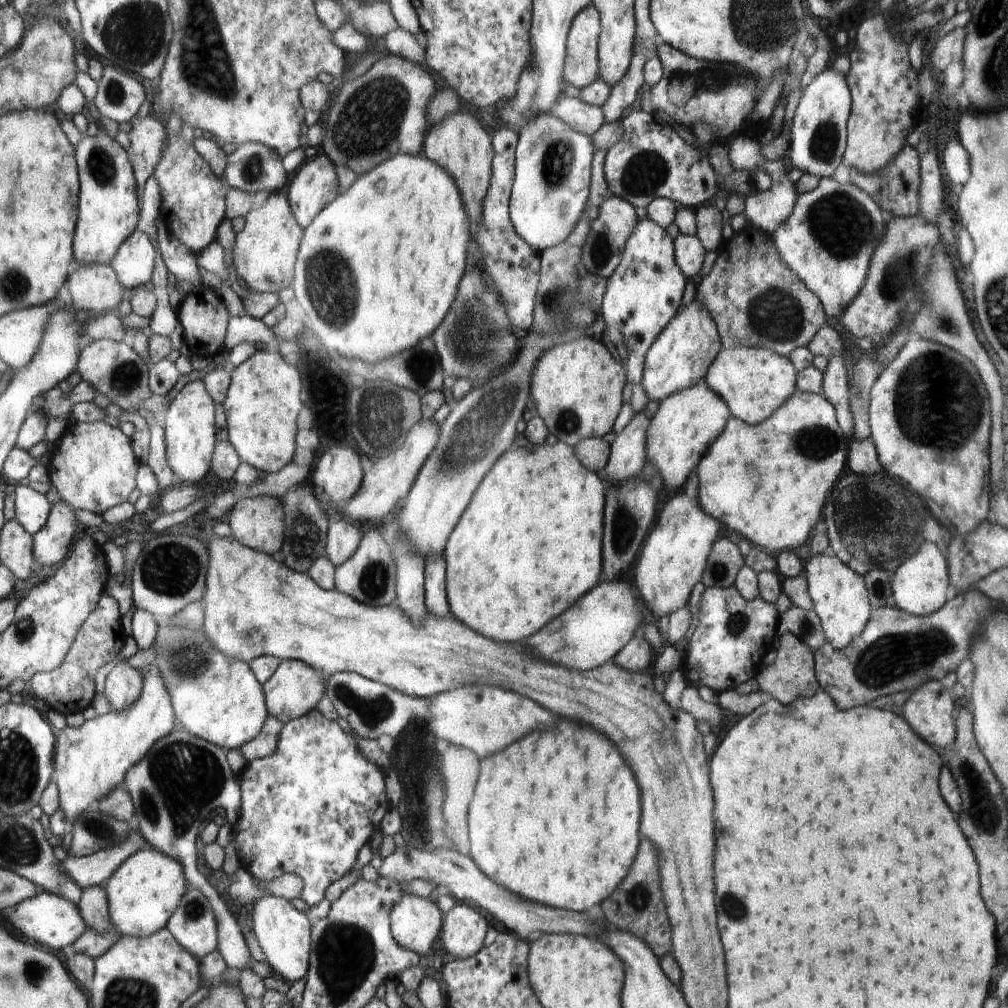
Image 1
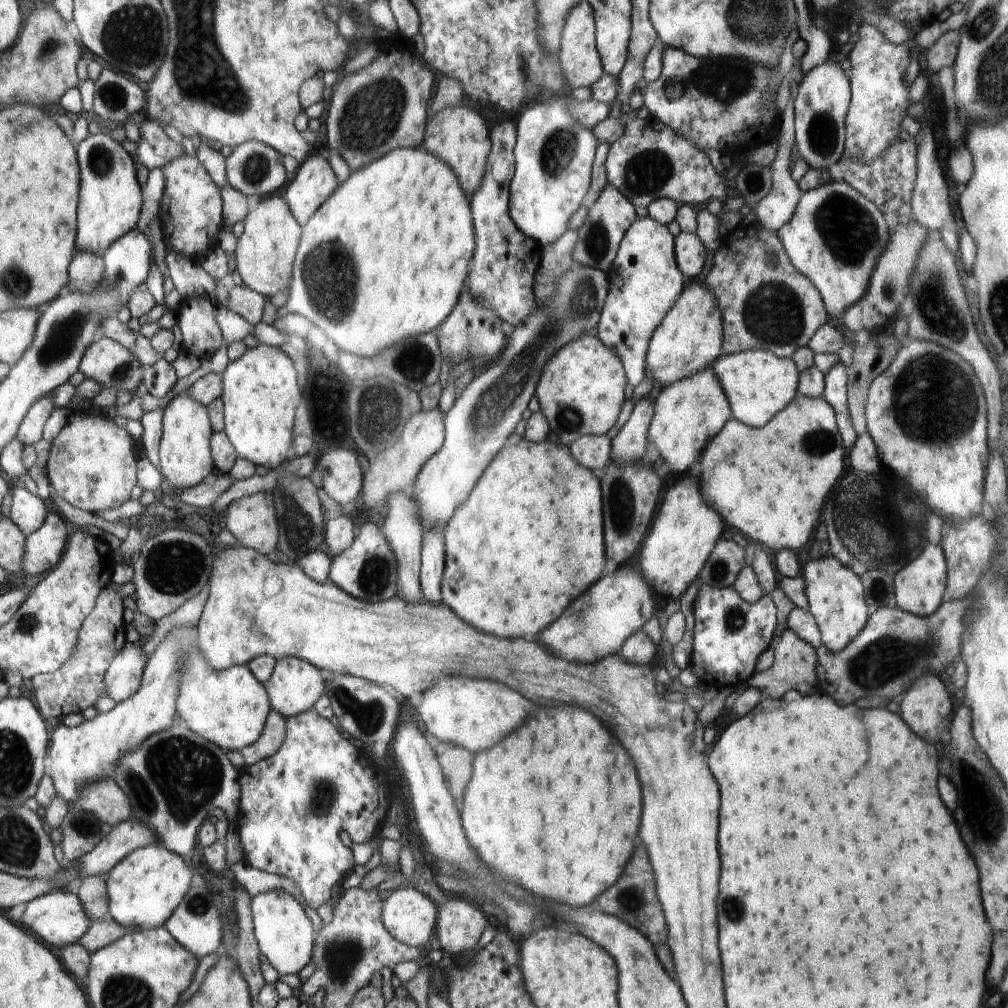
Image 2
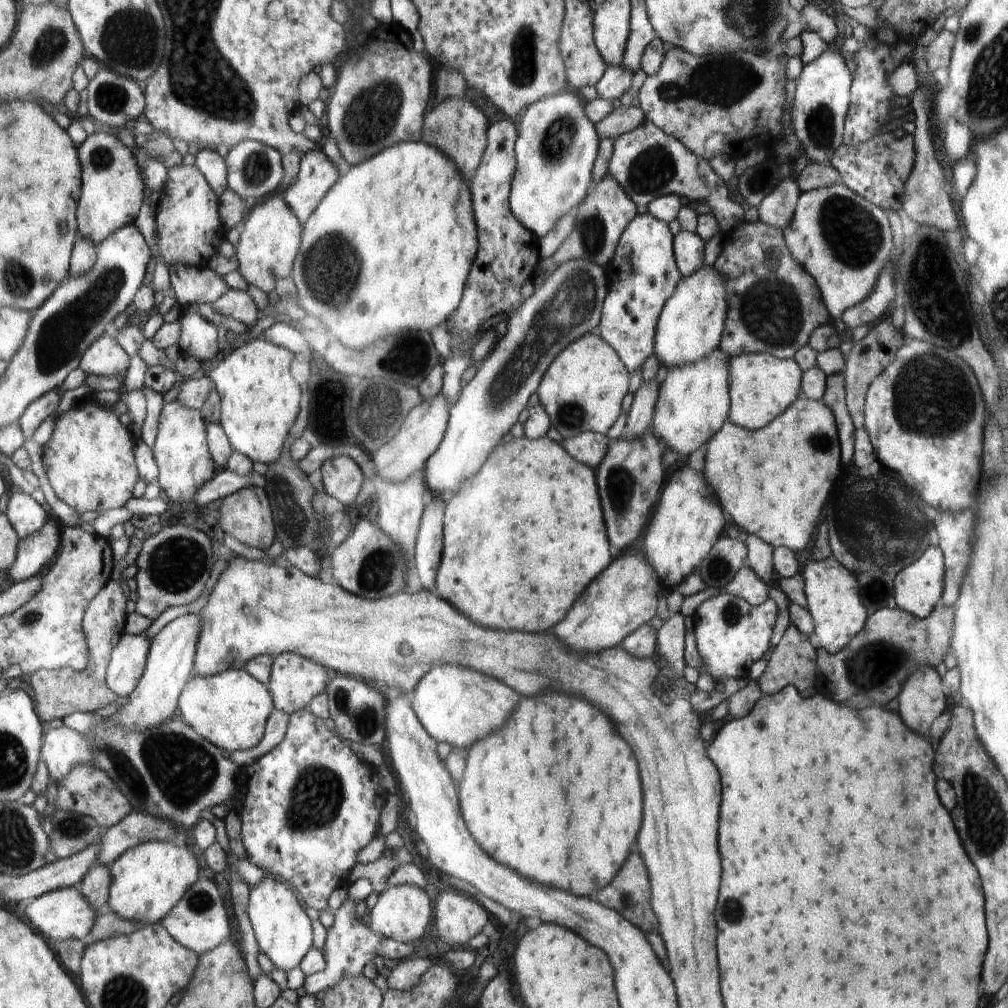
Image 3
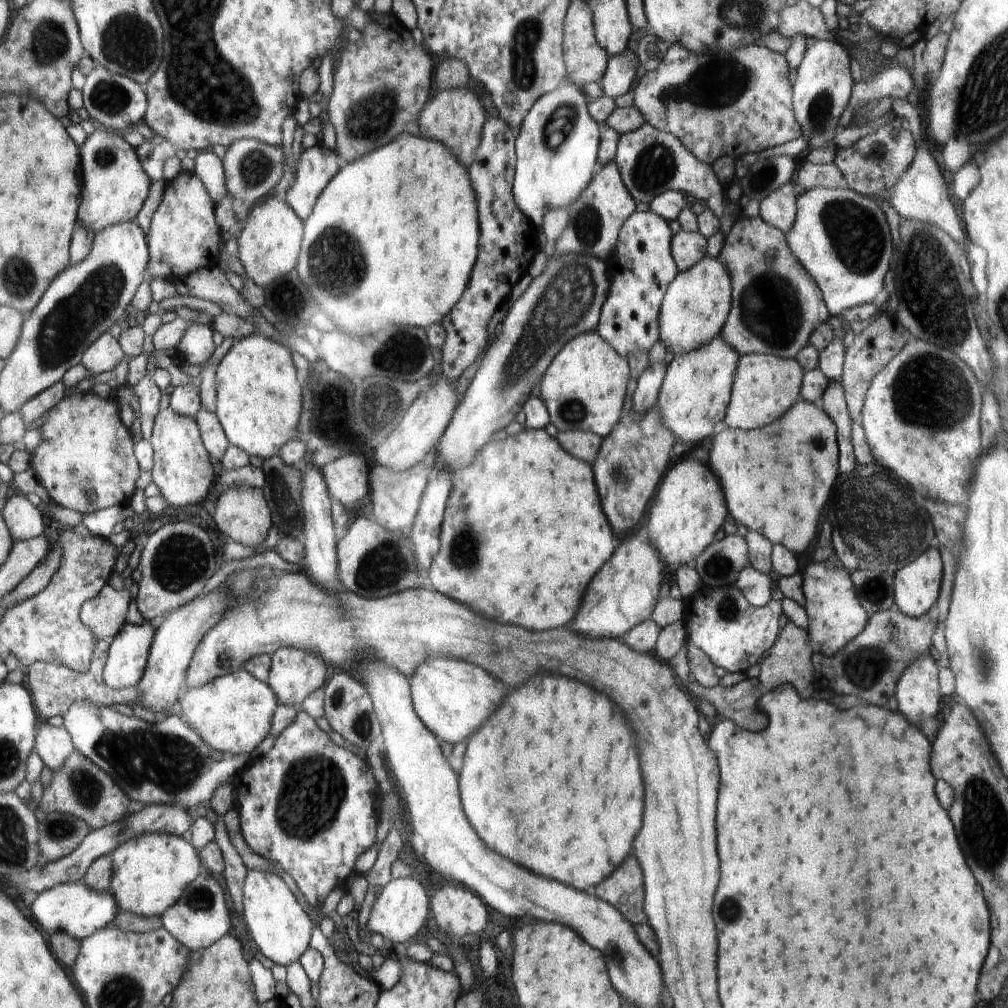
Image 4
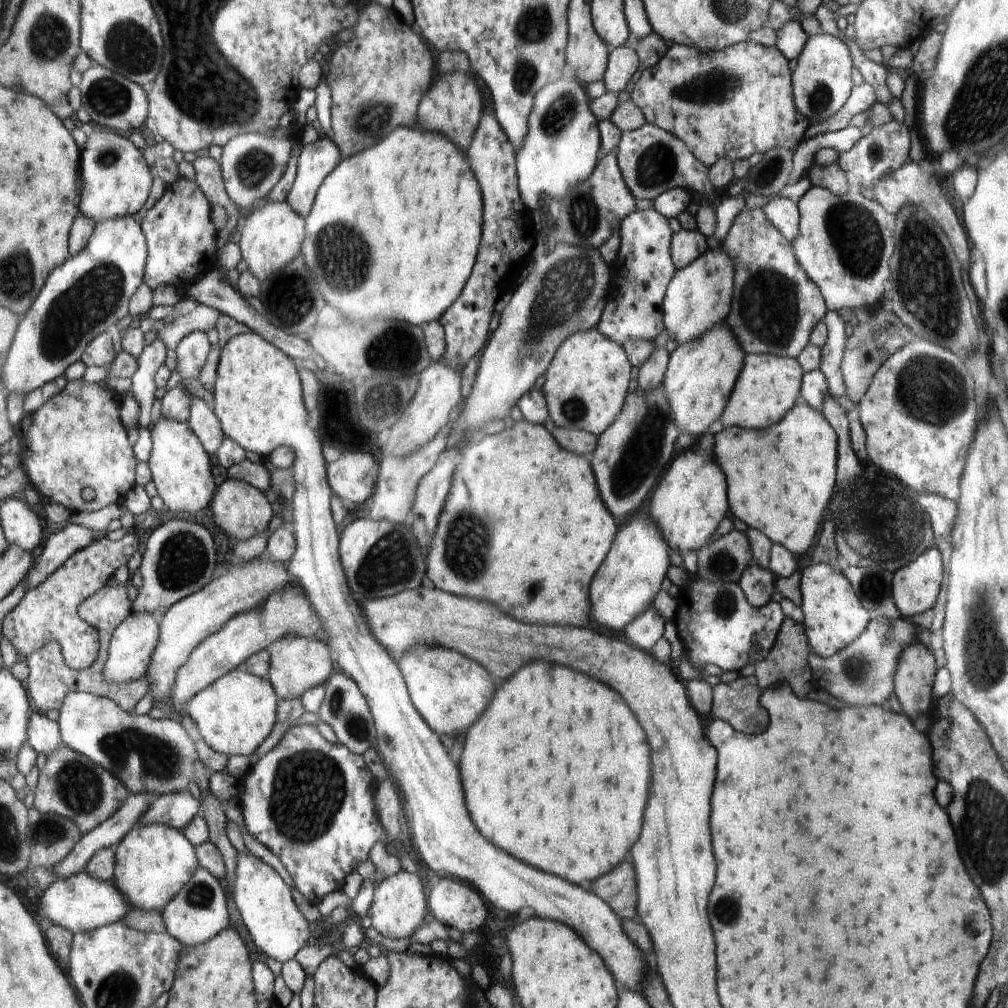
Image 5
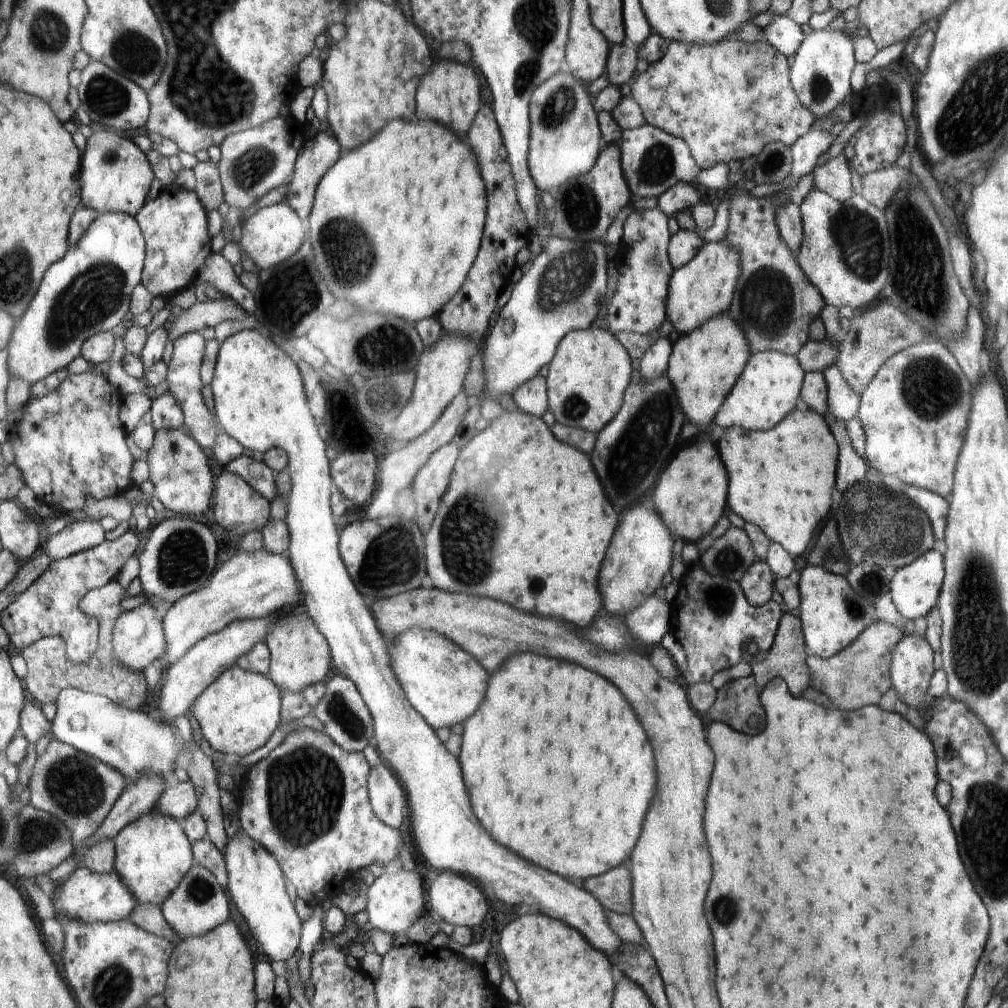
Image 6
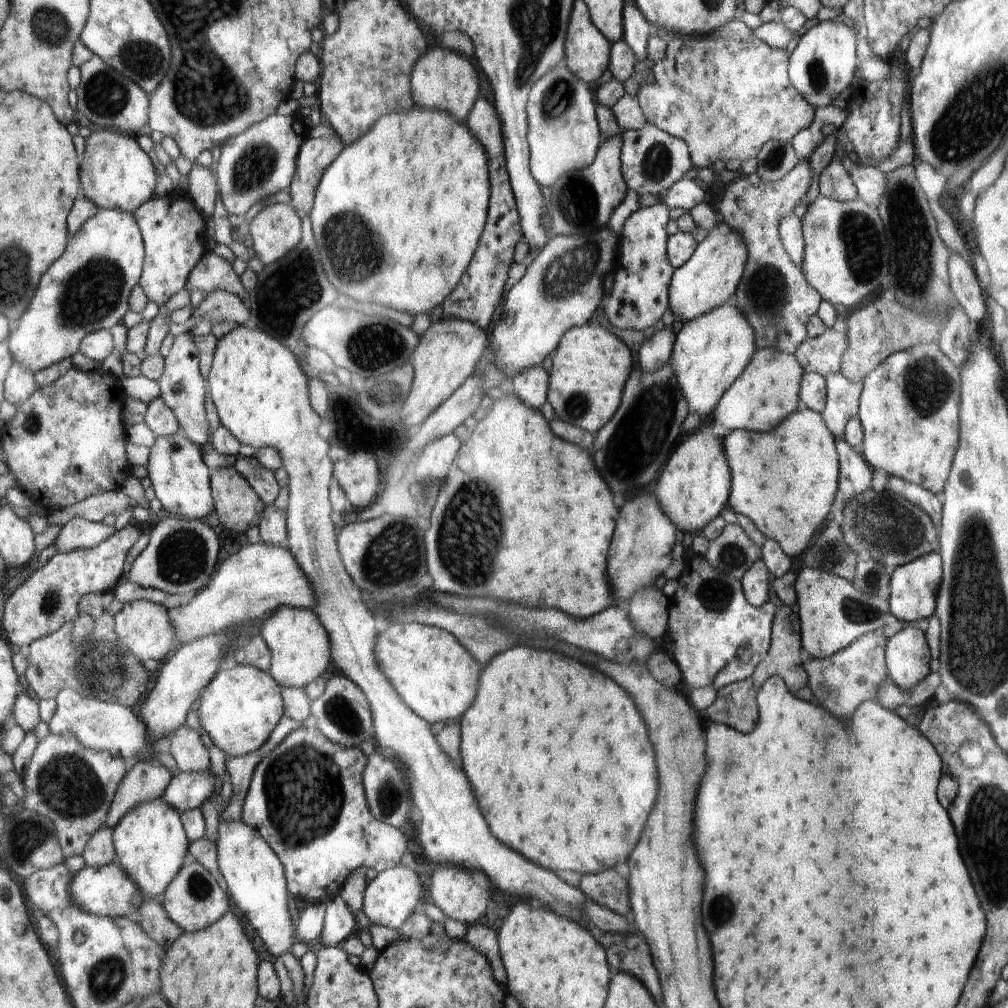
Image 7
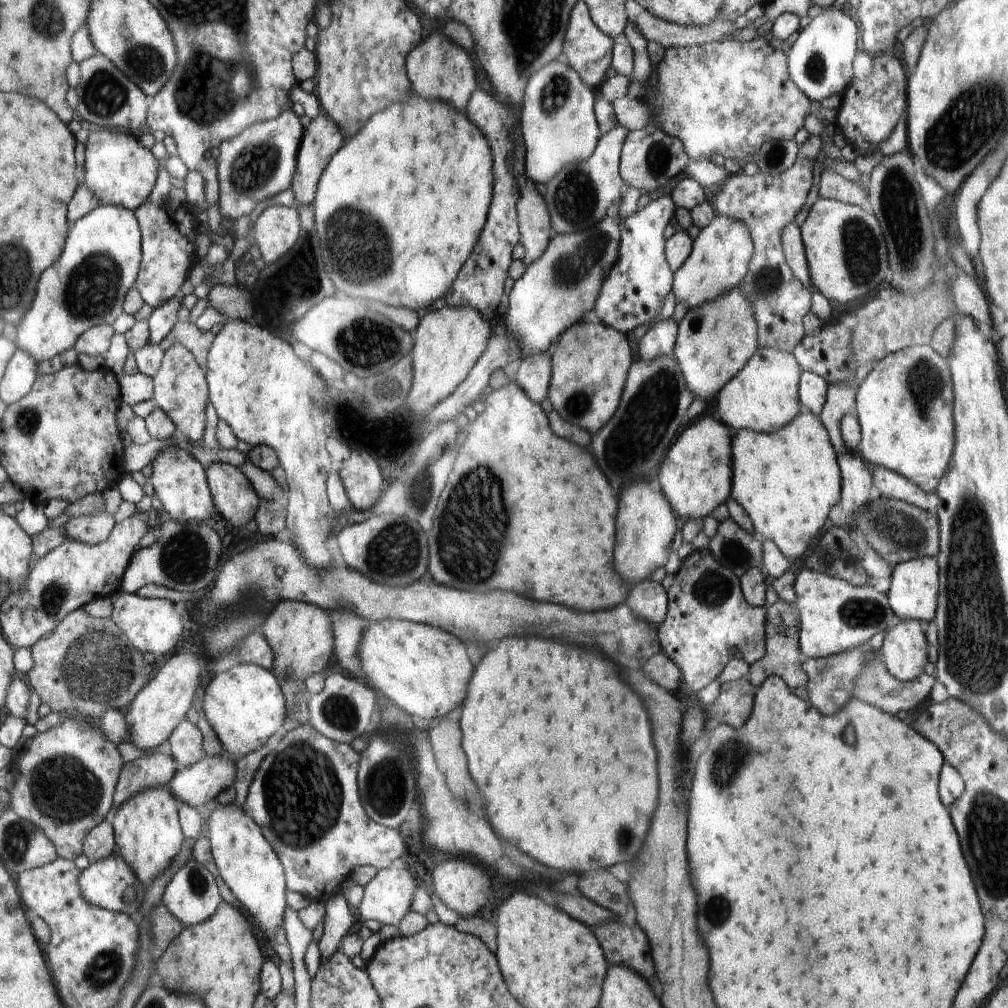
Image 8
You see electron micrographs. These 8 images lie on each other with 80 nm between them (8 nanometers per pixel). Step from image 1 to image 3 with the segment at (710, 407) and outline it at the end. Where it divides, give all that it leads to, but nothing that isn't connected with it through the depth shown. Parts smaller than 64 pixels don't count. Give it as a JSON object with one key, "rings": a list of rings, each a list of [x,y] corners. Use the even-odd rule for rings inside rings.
{"rings":[[[718,348],[694,365],[668,370],[655,404],[650,432],[660,440],[666,440],[666,448],[678,452],[680,460],[686,460],[704,446],[728,420],[729,358]]]}

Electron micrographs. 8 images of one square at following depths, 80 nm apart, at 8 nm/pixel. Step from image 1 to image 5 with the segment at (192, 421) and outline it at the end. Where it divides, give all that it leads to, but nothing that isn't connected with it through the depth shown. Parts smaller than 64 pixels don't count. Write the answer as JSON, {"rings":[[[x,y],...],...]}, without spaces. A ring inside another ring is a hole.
{"rings":[[[160,417],[151,429],[152,448],[149,458],[151,480],[164,504],[175,514],[204,509],[214,496],[216,484],[212,478],[212,464],[197,433],[187,422]]]}

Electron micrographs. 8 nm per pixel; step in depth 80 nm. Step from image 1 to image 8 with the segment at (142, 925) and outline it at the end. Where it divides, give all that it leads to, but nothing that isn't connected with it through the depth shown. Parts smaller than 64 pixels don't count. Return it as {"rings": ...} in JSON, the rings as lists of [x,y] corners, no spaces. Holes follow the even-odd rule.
{"rings":[[[168,786],[147,789],[116,808],[111,824],[115,836],[115,853],[122,857],[146,887],[171,867],[184,844],[178,824],[178,804]]]}

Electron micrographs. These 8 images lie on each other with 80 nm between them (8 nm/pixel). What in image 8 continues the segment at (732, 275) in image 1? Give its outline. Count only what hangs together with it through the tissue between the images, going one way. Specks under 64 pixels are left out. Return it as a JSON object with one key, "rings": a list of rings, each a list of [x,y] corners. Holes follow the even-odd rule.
{"rings":[[[812,133],[799,148],[796,162],[781,175],[770,176],[763,172],[753,176],[745,172],[729,175],[724,187],[713,198],[716,214],[726,215],[744,223],[753,240],[752,262],[744,282],[740,284],[742,292],[753,305],[753,313],[757,321],[758,344],[762,347],[792,353],[805,338],[802,324],[805,314],[812,310],[813,289],[806,286],[794,276],[784,260],[784,245],[781,232],[786,224],[794,221],[798,211],[804,206],[810,187],[812,186],[812,170],[821,149],[821,138]]]}

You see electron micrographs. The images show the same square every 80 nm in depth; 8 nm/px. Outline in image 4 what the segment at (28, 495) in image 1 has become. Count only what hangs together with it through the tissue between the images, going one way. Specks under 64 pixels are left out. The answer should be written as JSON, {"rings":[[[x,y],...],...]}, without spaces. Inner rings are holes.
{"rings":[[[14,495],[5,506],[5,517],[17,541],[29,541],[46,532],[45,507],[32,505],[27,495]]]}

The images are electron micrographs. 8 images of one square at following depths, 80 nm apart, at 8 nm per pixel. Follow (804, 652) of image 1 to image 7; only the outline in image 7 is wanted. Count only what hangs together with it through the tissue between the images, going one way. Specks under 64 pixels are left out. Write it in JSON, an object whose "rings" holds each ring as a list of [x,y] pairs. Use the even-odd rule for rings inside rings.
{"rings":[[[782,606],[780,609],[777,609],[776,618],[773,620],[772,646],[769,648],[769,654],[766,655],[766,658],[760,664],[755,665],[753,675],[751,676],[757,690],[764,686],[773,676],[782,677],[782,680],[785,680],[794,696],[796,696],[796,692],[800,688],[804,688],[807,685],[806,672],[802,668],[804,653],[802,652],[803,644],[800,644],[801,628],[798,615],[790,606]]]}

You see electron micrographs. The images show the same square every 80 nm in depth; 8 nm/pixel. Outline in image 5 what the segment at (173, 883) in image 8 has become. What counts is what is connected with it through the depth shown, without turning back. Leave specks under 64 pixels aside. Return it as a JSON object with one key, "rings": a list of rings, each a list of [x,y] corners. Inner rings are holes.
{"rings":[[[198,867],[193,878],[182,886],[176,898],[172,899],[161,912],[166,932],[185,946],[196,946],[212,940],[230,926],[228,918],[228,900],[220,886],[220,882],[214,878],[213,873],[205,868]]]}

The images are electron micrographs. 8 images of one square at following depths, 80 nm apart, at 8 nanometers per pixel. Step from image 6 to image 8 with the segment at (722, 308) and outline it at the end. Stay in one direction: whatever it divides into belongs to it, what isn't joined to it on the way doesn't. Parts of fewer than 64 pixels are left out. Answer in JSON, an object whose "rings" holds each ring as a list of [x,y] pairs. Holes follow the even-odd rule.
{"rings":[[[716,214],[712,222],[701,229],[698,238],[693,240],[690,256],[674,275],[675,302],[686,304],[690,310],[720,299],[727,291],[744,282],[752,256],[753,240],[747,226],[729,216]]]}

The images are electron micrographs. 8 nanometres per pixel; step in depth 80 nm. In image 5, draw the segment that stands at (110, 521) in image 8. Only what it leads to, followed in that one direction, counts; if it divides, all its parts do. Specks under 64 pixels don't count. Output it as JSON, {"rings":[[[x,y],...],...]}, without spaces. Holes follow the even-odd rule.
{"rings":[[[70,523],[64,526],[60,532],[49,538],[39,557],[39,562],[33,566],[33,570],[24,583],[25,593],[44,584],[56,572],[56,569],[65,563],[66,559],[102,537],[104,533],[94,532],[82,525]]]}

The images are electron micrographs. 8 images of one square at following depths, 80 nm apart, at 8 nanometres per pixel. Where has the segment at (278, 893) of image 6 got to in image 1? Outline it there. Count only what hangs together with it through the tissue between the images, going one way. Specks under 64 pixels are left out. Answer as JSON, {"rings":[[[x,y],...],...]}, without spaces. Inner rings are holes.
{"rings":[[[266,895],[250,907],[253,931],[259,945],[266,955],[265,961],[276,971],[277,976],[288,983],[295,983],[309,972],[310,952],[310,922],[302,912],[298,912],[288,899],[276,898],[276,895]]]}

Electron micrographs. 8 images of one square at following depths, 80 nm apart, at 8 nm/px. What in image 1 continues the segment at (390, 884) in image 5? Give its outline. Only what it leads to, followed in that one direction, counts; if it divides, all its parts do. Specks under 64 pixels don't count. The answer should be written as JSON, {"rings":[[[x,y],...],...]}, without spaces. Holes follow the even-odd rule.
{"rings":[[[405,895],[393,908],[392,933],[399,945],[426,956],[442,928],[440,910],[430,898]]]}

